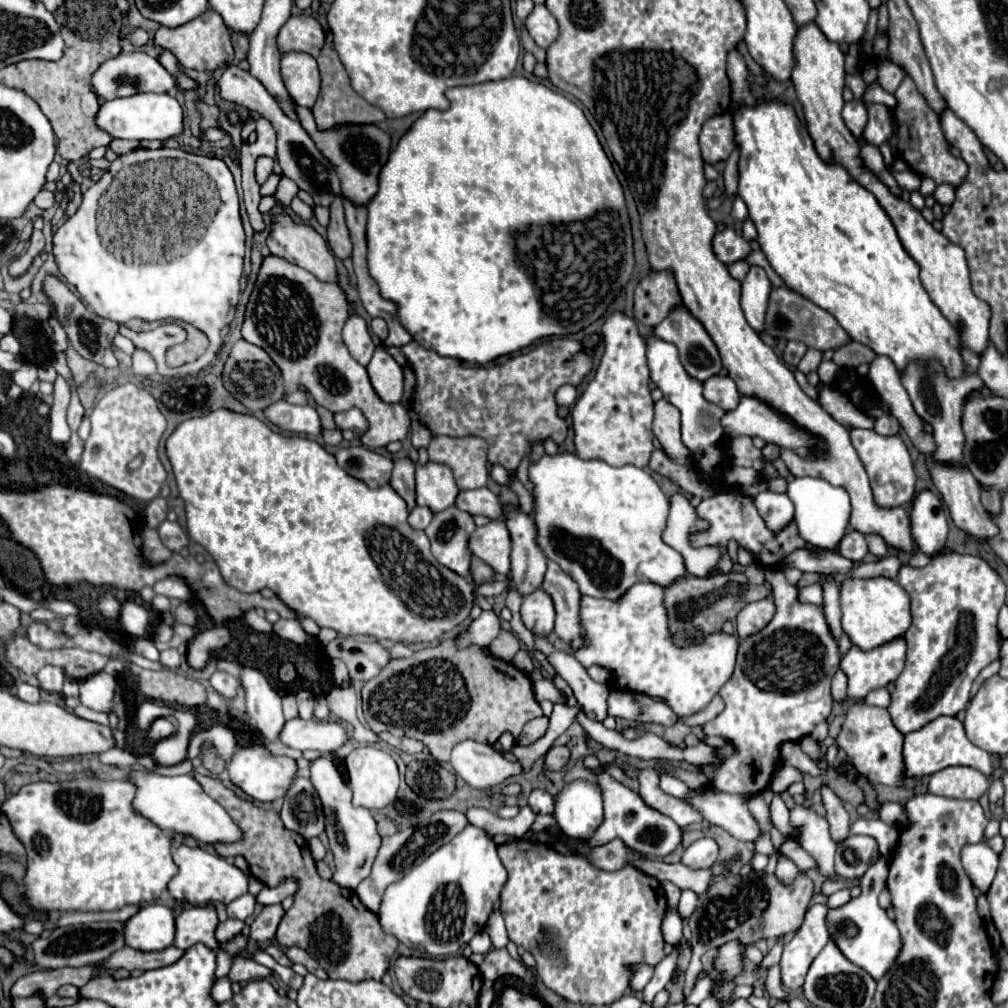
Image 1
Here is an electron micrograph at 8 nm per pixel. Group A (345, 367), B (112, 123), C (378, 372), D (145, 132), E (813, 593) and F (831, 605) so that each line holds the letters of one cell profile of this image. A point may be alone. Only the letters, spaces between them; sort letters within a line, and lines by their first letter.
A
B D
C
E
F

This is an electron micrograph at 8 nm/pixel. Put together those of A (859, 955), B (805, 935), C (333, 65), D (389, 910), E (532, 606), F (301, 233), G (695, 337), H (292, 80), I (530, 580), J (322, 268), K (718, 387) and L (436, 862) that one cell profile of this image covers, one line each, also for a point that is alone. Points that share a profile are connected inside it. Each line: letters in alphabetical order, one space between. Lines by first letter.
A
B
C
D L
E
F J
G
H
I
K

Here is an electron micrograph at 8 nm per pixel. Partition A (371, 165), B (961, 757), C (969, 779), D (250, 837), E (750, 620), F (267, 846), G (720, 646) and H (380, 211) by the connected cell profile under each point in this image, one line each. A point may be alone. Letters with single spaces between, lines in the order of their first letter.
A
B
C
D F
E
G
H

